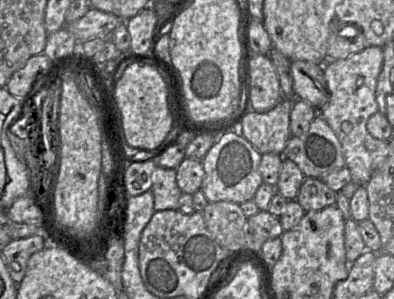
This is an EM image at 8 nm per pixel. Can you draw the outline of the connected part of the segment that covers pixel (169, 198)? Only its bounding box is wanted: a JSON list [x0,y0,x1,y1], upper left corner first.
[152,166,182,210]

